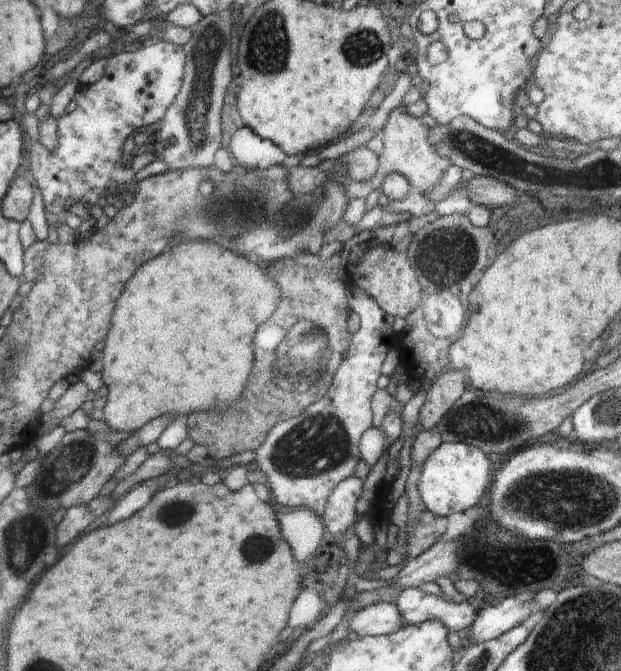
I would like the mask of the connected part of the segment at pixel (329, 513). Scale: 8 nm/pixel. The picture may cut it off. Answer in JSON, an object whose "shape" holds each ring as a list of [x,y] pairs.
{"shape":[[[357,477],[346,478],[332,488],[328,496],[327,510],[322,514],[322,522],[330,533],[346,533],[358,522],[355,502],[358,501],[362,482]]]}

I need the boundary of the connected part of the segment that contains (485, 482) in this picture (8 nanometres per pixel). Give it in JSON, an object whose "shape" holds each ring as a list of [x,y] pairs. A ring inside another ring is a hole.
{"shape":[[[443,442],[424,462],[418,492],[427,511],[438,517],[476,507],[492,484],[491,461],[480,448],[465,443]]]}

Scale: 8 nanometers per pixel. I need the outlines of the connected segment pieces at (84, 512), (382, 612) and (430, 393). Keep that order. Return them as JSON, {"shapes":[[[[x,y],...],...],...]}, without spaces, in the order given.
{"shapes":[[[[88,504],[69,508],[56,529],[57,546],[64,546],[64,544],[74,542],[88,528],[88,524],[94,518],[96,516],[90,511]]],[[[378,602],[354,613],[349,618],[348,631],[350,636],[365,635],[388,636],[398,632],[402,624],[402,614],[398,606],[392,602]]],[[[453,369],[441,373],[427,385],[426,400],[421,406],[418,424],[424,431],[437,427],[466,390],[468,376],[464,369]]]]}

